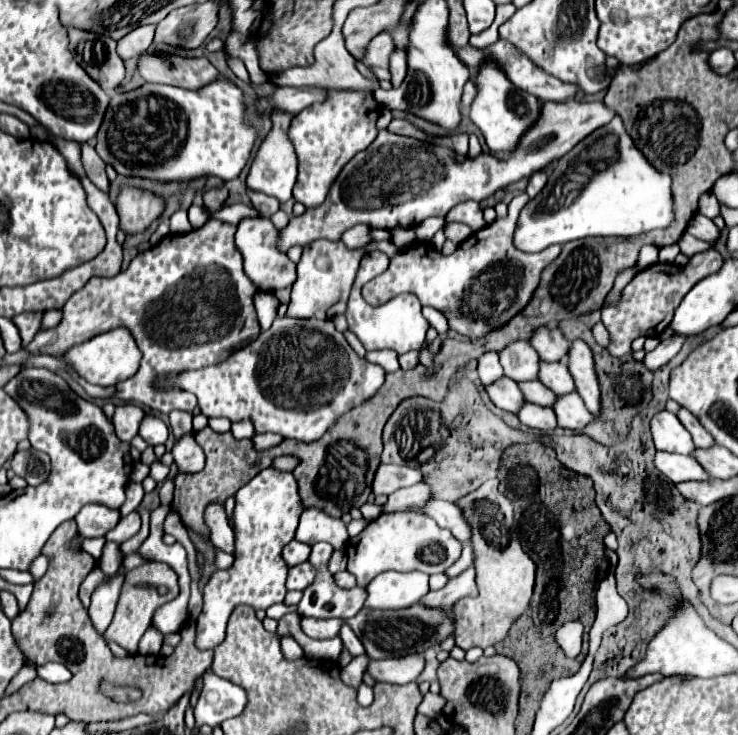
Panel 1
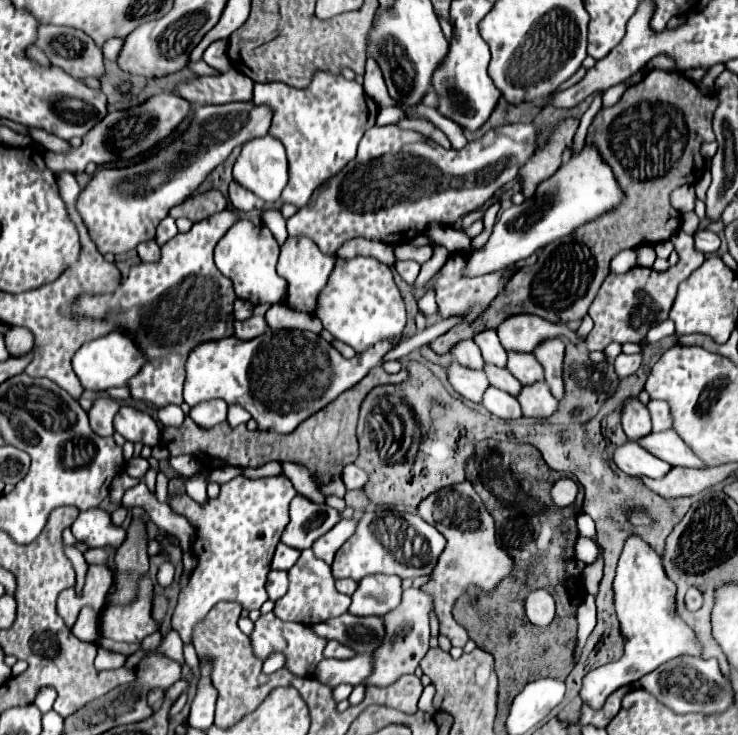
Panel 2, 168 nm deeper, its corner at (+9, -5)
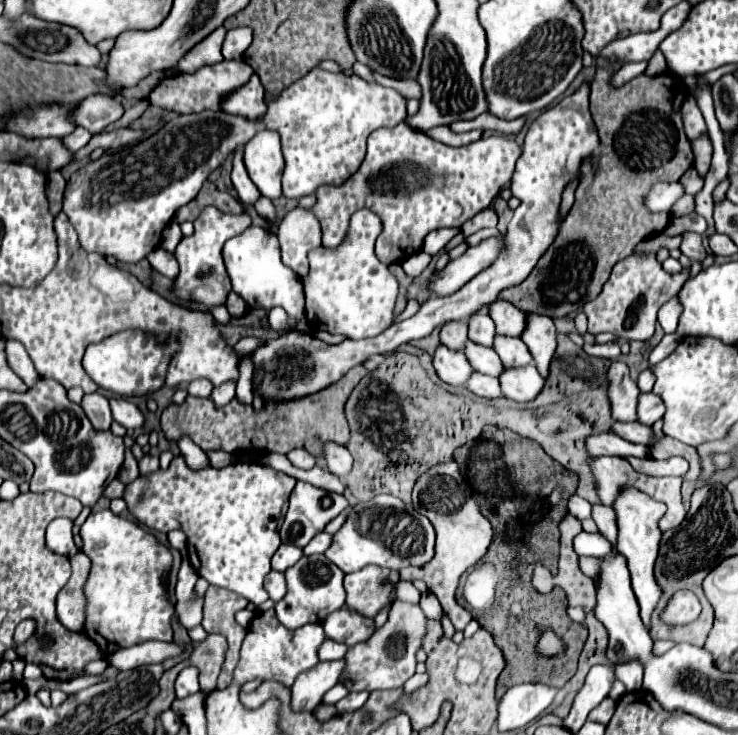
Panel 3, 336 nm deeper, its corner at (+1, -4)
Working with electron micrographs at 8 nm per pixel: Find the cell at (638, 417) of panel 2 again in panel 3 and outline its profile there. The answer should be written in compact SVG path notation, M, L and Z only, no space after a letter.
M614 361L608 367L608 401L612 409L612 419L616 421L636 421L638 387L632 387L628 367L622 361Z

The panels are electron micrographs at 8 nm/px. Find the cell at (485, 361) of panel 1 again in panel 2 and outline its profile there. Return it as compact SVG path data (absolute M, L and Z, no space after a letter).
M472 340L458 344L458 346L452 350L452 354L454 354L454 358L456 358L462 366L468 366L468 368L472 368L472 370L482 370L482 368L484 368L484 358L482 358L478 346L476 346Z

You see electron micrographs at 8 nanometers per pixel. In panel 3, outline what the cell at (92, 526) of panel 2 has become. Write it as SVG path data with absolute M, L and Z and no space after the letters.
M106 511L90 513L84 525L80 527L80 537L82 537L82 553L90 557L90 575L84 583L84 597L86 597L86 621L84 621L84 631L90 639L96 641L104 639L108 645L104 647L104 657L114 653L116 649L122 647L132 647L150 639L156 641L172 641L172 625L170 619L174 615L174 607L166 599L166 583L164 577L168 577L170 567L172 567L172 555L168 547L156 541L156 537L142 527L138 527L134 521L128 521L120 515Z

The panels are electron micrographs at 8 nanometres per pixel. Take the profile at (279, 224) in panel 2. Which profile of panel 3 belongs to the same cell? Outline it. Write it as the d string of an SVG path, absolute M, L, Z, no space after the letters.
M258 197L258 201L254 203L254 209L258 211L260 217L274 221L274 205L272 205L270 199L266 199L266 197Z

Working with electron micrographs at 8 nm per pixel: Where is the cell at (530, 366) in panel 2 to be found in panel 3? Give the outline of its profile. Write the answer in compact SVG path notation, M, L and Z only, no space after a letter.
M494 335L494 351L498 353L500 361L510 367L522 367L532 361L530 351L518 337L504 337L504 335Z

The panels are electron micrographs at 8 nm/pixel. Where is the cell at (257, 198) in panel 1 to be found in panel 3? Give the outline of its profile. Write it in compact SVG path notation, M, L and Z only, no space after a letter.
M242 147L234 151L234 163L232 163L232 185L240 197L242 203L250 203L254 205L254 201L260 197L260 191L254 187L254 183L250 181L244 161L242 161Z

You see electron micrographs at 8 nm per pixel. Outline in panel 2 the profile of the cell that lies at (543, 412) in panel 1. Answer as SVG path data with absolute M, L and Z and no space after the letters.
M488 388L482 400L482 406L488 408L494 416L502 418L502 420L518 420L522 418L522 410L518 400L514 400L514 396L498 390L498 388Z

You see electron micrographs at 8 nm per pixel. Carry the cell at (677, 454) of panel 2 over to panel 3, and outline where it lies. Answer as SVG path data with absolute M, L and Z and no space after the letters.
M614 421L612 423L612 433L620 435L622 439L630 441L630 443L640 443L640 445L648 445L650 439L652 439L652 429L638 423L638 421L630 421L630 423L620 423L620 421Z

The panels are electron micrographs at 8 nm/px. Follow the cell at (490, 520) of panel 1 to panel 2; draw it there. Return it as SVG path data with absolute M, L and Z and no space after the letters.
M462 482L462 484L450 486L446 490L440 490L438 494L432 494L430 498L426 498L426 502L420 502L418 514L428 524L432 524L448 542L438 566L434 568L432 582L428 582L422 590L434 594L440 634L446 636L452 642L452 646L464 648L466 642L470 640L470 636L452 616L454 602L460 596L464 596L468 592L468 588L476 588L478 592L496 590L496 586L512 572L514 562L498 546L494 518L490 516L490 512L486 510L486 504L482 502L482 498L478 496L478 492L474 490L474 486L470 482Z

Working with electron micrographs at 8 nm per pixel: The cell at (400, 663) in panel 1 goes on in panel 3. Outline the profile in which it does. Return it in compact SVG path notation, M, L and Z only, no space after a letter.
M324 661L314 665L314 669L300 673L290 687L292 711L314 711L322 701L322 695L340 681L342 669L342 661Z

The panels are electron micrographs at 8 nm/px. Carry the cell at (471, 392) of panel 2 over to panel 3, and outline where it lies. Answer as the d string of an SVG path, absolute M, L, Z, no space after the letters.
M442 343L436 347L436 351L432 355L432 365L434 365L438 377L450 385L466 385L466 379L474 371L462 351L448 349Z

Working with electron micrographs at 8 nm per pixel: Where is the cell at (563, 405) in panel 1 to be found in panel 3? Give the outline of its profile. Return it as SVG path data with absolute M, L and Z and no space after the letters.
M534 365L524 367L504 367L504 371L498 377L500 389L508 399L514 401L530 401L536 397L536 393L542 391L544 379L534 369Z

